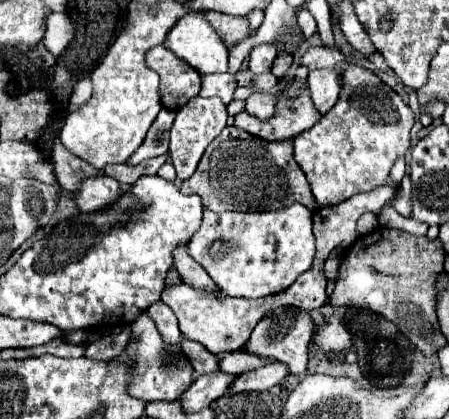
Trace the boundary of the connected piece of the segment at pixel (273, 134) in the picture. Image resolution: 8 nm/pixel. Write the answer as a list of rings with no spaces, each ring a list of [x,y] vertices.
[[[292,81],[284,83],[282,89],[276,93],[276,99],[278,99],[276,117],[272,117],[270,121],[258,121],[258,119],[250,117],[246,111],[242,111],[234,117],[234,125],[264,141],[294,139],[302,131],[310,129],[322,115],[316,113],[316,109],[312,107],[308,89],[294,99],[286,99],[284,91],[286,91],[286,87],[290,87],[290,83]]]

